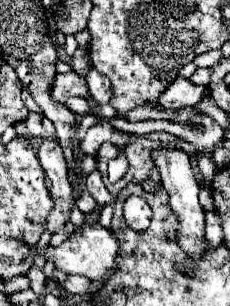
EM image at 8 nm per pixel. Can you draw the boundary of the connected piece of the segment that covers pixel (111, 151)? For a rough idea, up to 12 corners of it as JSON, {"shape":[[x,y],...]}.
{"shape":[[102,144],[96,160],[98,170],[108,180],[108,160],[116,158],[120,150],[112,144]]}

